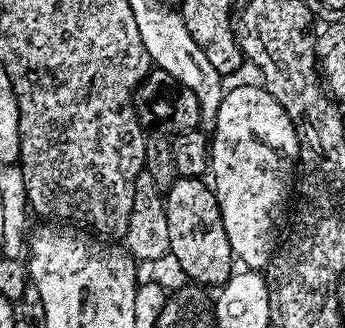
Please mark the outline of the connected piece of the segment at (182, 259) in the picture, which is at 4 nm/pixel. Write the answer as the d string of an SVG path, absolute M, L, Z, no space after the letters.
M183 176L167 189L164 197L169 256L177 259L178 266L189 275L188 279L198 286L226 284L235 271L235 257L221 221L214 189L204 179Z

